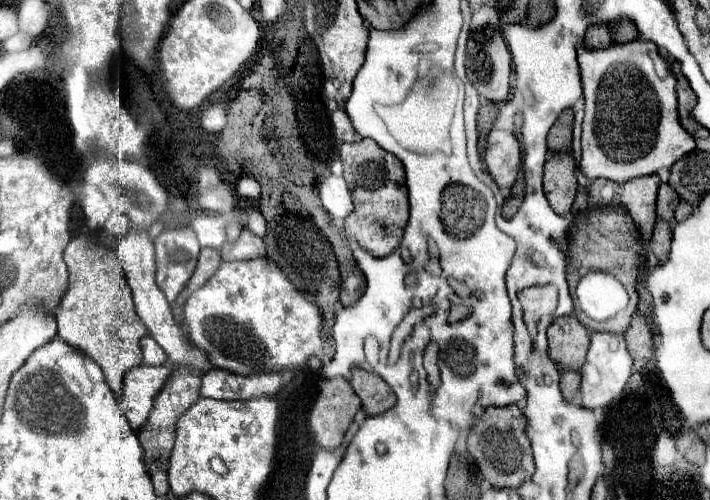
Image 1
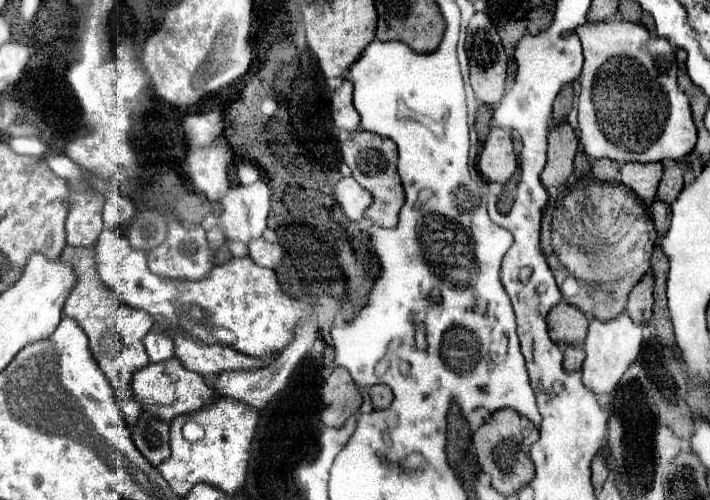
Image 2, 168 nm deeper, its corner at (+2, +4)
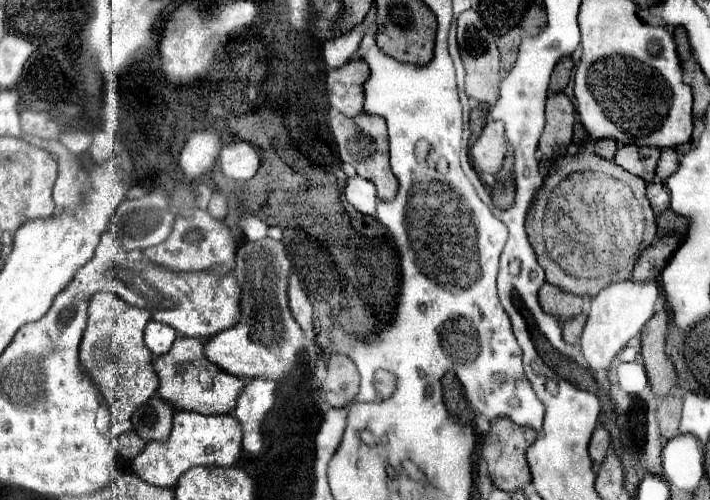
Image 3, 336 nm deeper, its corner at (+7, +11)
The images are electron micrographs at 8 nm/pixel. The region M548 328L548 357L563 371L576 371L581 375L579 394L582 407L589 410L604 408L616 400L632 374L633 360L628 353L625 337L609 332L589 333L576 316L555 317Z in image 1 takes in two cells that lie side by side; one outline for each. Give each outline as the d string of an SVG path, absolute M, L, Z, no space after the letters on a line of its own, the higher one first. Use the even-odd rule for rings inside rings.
M576 316L555 317L548 328L548 357L563 371L581 370L591 335Z
M594 332L590 335L587 358L579 370L581 375L579 394L582 398L582 407L594 410L608 406L612 400L616 400L622 394L622 390L624 390L633 371L633 360L628 353L623 335L614 335L609 332Z

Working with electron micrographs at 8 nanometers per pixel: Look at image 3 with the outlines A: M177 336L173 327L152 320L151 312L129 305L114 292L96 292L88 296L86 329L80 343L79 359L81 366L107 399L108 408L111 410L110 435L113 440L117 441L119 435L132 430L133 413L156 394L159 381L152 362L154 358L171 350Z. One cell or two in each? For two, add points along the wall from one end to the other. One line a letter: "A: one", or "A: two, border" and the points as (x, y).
A: two, border (151, 320), (144, 326), (143, 341), (154, 357)

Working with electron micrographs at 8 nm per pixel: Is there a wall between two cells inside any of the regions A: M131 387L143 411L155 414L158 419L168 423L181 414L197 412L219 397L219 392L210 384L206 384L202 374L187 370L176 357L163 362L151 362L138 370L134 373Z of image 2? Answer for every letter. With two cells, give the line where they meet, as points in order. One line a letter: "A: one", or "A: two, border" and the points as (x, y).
A: one

